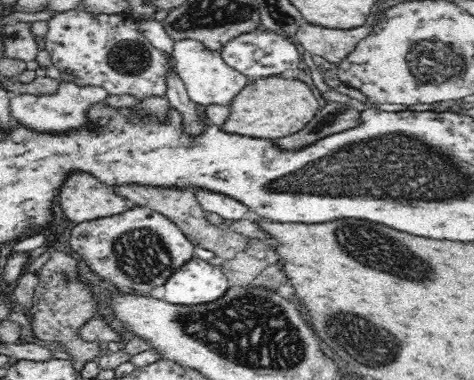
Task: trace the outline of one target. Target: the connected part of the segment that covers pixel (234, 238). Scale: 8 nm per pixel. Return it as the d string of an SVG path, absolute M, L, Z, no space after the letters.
M124 186L122 190L116 190L116 194L120 194L126 200L132 200L134 204L142 204L142 206L150 207L150 209L163 214L176 226L180 227L184 236L192 242L196 247L206 248L212 254L225 260L232 260L240 251L246 248L246 236L230 232L230 230L222 225L213 225L207 221L205 211L198 206L194 194L190 190L184 188L166 188L166 186Z

